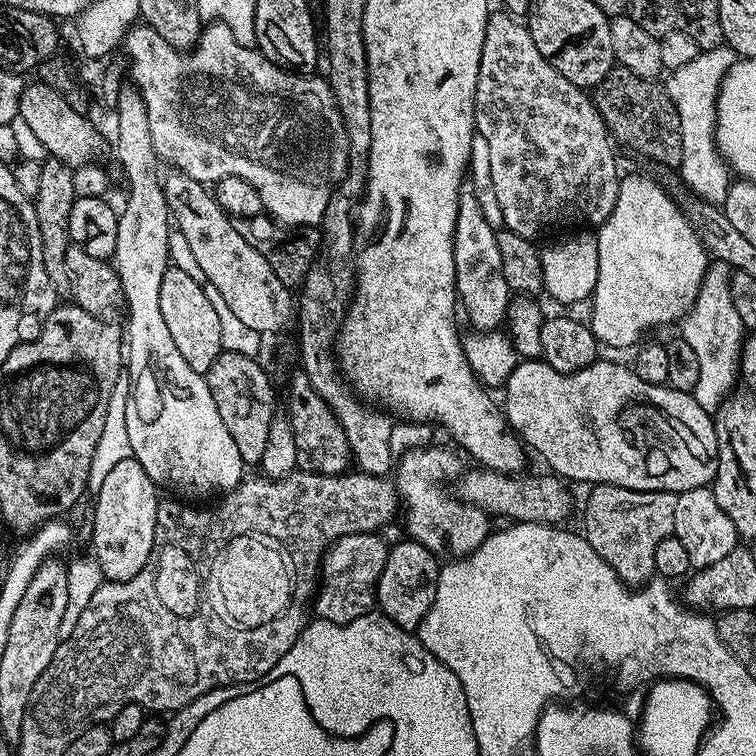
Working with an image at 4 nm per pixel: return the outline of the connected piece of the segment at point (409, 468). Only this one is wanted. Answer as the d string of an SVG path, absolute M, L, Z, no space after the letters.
M425 448L412 449L399 457L394 464L394 483L399 503L402 505L402 516L404 512L404 524L408 527L407 535L416 540L426 550L433 553L437 558L459 558L469 556L487 538L490 531L489 513L483 512L474 504L467 504L461 500L459 495L448 493L447 484L461 475L459 451L451 452L448 448Z

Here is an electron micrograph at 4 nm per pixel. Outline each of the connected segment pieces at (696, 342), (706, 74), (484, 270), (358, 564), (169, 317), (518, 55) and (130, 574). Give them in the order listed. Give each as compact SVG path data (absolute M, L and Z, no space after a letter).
M713 259L704 277L700 279L700 289L692 303L688 305L678 324L679 335L694 350L698 357L698 382L692 388L698 406L702 406L709 414L732 391L738 380L740 350L746 339L746 329L742 318L738 318L738 310L734 310L734 298L730 298L730 278L733 269L724 261Z
M727 46L701 50L694 62L678 66L667 73L666 87L668 96L678 110L678 122L682 130L682 158L678 165L680 176L697 192L701 201L723 205L728 185L730 169L716 149L714 139L714 109L720 80L738 59L736 53Z
M464 190L457 201L456 221L454 222L454 270L456 271L456 295L459 307L468 315L471 326L477 332L499 329L505 321L510 289L500 273L497 229L492 228L484 208L480 205L477 193Z
M359 532L353 536L341 536L332 541L324 553L318 575L318 587L314 593L315 615L321 620L345 624L362 614L373 611L376 601L376 583L386 564L389 545L379 540L379 535Z
M169 266L165 270L162 274L162 286L158 289L158 306L162 310L162 319L170 330L170 338L174 338L174 346L178 346L182 358L190 362L195 372L206 374L220 357L223 346L222 333L217 311L214 310L210 299L206 298L204 284L189 272L176 266Z
M505 10L489 11L486 22L486 38L482 38L482 58L478 62L478 82L476 83L476 93L474 94L474 110L476 111L476 132L486 138L486 146L490 146L490 182L492 187L490 195L496 199L496 208L500 211L500 216L504 219L503 227L514 234L521 235L522 238L531 242L535 241L539 232L544 232L547 228L552 228L555 224L580 224L576 226L599 226L606 222L610 210L616 201L618 190L620 189L620 176L616 172L616 156L612 153L614 149L613 141L604 119L600 116L600 111L595 103L590 99L589 93L585 89L574 86L542 54L538 54L538 46L534 46L534 38L530 38L527 27L517 17Z
M129 458L118 462L118 466L106 474L102 486L94 493L94 500L91 555L95 556L105 581L134 578L142 566L146 566L154 546L158 503L156 485L139 462Z

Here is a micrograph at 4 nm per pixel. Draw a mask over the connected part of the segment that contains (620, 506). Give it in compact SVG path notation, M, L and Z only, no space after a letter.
M597 484L591 489L588 501L584 504L584 539L594 546L594 550L604 561L611 566L614 574L623 584L629 586L643 586L653 579L656 567L654 566L654 546L662 542L662 538L673 535L674 506L677 493L675 492L639 492L613 484Z

